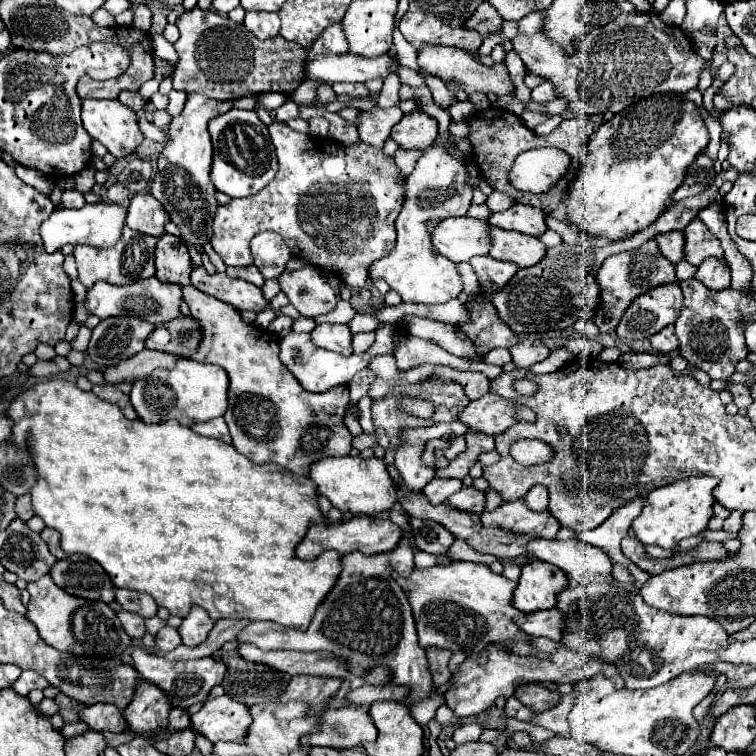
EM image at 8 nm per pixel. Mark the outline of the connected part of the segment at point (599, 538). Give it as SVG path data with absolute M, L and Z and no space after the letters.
M637 498L635 502L631 502L629 506L623 506L621 510L615 510L611 516L609 516L609 522L603 522L597 530L589 530L589 532L581 532L577 538L581 542L587 542L587 544L593 546L599 546L605 550L605 554L609 556L609 560L613 564L621 564L629 570L629 574L645 584L649 580L649 574L643 572L641 568L637 568L633 562L628 558L625 558L625 554L621 552L619 544L621 540L627 536L629 532L629 526L631 522L641 514L641 508L643 508L643 498Z

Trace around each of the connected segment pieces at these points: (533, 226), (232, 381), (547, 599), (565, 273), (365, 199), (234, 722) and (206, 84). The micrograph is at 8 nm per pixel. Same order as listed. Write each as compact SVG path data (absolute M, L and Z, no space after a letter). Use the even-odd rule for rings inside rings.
M513 204L505 212L495 212L489 216L489 224L499 226L503 230L517 230L529 236L541 236L547 230L545 214L541 208L533 208L529 204Z
M193 286L183 288L183 298L189 304L191 314L201 322L203 328L203 340L197 354L193 354L193 358L201 364L217 364L225 368L229 374L229 406L223 418L229 426L233 446L241 454L245 454L257 464L277 464L293 474L303 474L303 476L307 476L309 464L319 458L349 454L351 432L343 424L343 414L349 404L347 386L337 386L337 390L327 390L325 394L309 394L307 390L301 390L297 378L293 378L293 374L289 374L289 370L281 366L277 354L279 338L275 334L243 322L239 310L213 296L199 292Z
M535 560L521 568L521 576L513 594L513 606L521 612L549 610L555 606L555 598L567 588L567 576L557 566Z
M729 168L717 174L715 184L703 194L685 198L675 202L671 208L667 208L659 218L649 227L619 242L609 242L601 247L569 246L561 244L555 248L549 248L543 260L535 266L521 268L509 284L499 290L493 296L493 306L499 314L499 318L509 324L509 328L515 334L531 334L531 332L549 332L549 330L563 330L573 326L577 320L591 320L601 304L601 288L597 284L597 270L603 264L605 258L616 252L639 248L647 240L653 239L657 234L671 230L683 231L683 228L698 215L699 210L709 205L709 200L718 192L723 182L735 182L739 176L737 170ZM561 296L561 298L559 298Z
M273 122L269 126L269 134L279 158L279 172L257 194L241 200L231 200L227 206L217 208L213 218L213 250L223 258L227 266L251 266L251 238L257 232L271 228L283 234L285 244L291 248L293 256L301 256L317 268L337 272L341 280L351 288L363 288L369 278L369 266L375 260L387 256L395 246L395 218L401 212L403 204L403 182L399 182L401 172L397 164L391 158L387 158L381 148L373 148L369 144L339 144L337 148L335 144L307 138L305 134L291 130L285 122Z
M229 696L207 700L199 712L191 716L197 732L207 736L213 744L219 740L241 740L251 724L249 708Z
M199 8L183 12L177 20L177 28L181 36L173 44L179 54L179 64L173 72L175 90L197 92L215 100L235 100L261 92L291 94L305 80L303 66L307 50L297 46L297 42L287 42L281 36L259 40L243 24Z

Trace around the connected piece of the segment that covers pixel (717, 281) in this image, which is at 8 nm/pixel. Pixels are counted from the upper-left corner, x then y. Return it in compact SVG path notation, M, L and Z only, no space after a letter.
M707 258L699 264L695 278L711 290L723 290L731 282L731 270L729 270L729 264L725 260Z

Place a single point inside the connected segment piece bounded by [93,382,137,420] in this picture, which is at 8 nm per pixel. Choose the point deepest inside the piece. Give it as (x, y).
(107, 391)

